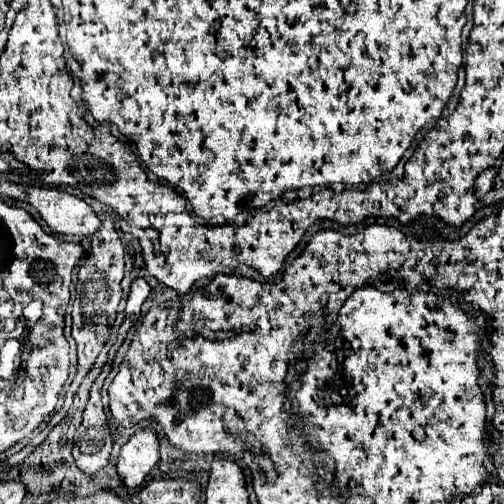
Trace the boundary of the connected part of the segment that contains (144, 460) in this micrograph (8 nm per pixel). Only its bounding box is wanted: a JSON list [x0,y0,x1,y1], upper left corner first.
[117,428,159,492]

